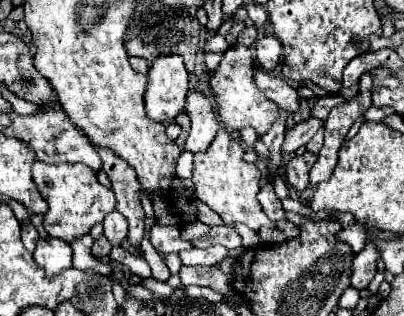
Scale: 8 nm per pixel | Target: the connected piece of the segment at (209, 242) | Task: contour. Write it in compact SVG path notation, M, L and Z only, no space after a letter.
M230 228L212 230L208 236L194 240L194 246L198 246L198 248L208 248L208 246L214 246L214 244L222 244L222 246L226 246L228 250L234 250L234 248L242 246L242 240L240 240L240 236L238 236L234 230L230 230Z

